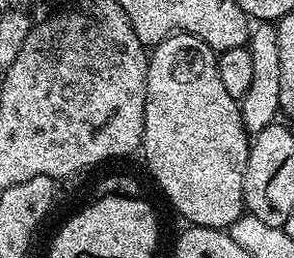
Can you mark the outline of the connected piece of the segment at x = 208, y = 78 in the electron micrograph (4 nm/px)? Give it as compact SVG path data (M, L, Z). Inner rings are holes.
M175 32L163 41L153 46L148 60L148 79L146 80L146 114L144 115L144 131L142 132L141 152L146 152L146 165L150 168L150 173L154 176L156 184L162 188L164 196L170 200L170 205L186 220L191 226L199 225L209 229L229 230L232 223L236 223L238 218L243 216L246 200L244 199L244 175L248 167L248 155L250 154L251 134L246 132L242 122L242 110L239 102L232 95L228 95L228 90L224 88L224 82L220 79L218 70L218 58L213 49L208 47L208 43L201 41L196 35L191 33Z

